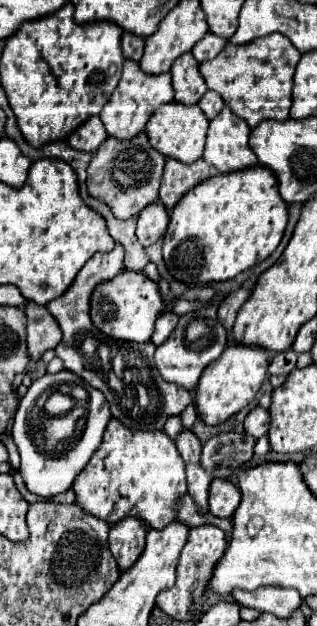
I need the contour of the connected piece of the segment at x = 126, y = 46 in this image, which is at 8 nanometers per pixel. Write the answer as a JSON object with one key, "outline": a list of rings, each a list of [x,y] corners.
{"outline":[[[123,32],[121,36],[121,48],[123,48],[123,56],[129,60],[141,60],[143,54],[143,38],[131,32]]]}

